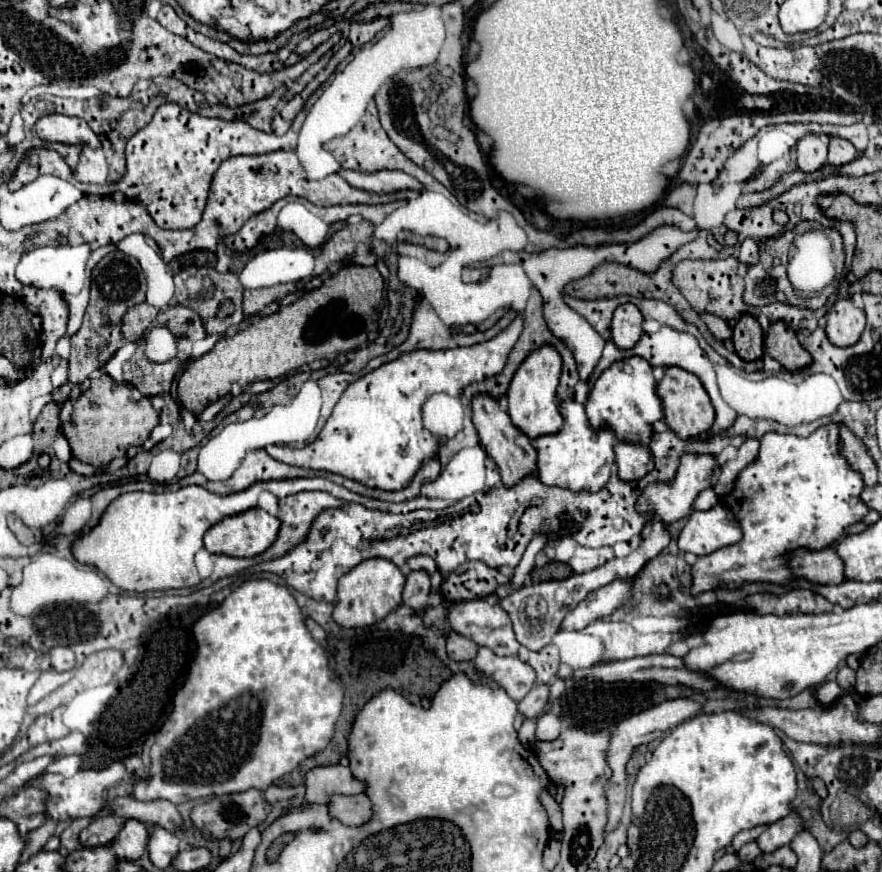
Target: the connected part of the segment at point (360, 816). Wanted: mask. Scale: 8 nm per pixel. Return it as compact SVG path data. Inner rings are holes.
M365 793L335 795L335 797L331 797L329 813L349 827L359 827L371 819L373 807L371 807L371 799Z

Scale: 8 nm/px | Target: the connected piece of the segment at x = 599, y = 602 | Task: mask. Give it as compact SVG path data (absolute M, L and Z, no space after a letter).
M633 579L629 581L613 581L611 585L605 585L597 591L591 591L587 599L583 599L567 617L561 621L559 631L577 631L585 629L589 623L595 623L597 619L603 619L611 615L619 605L623 605L631 595Z

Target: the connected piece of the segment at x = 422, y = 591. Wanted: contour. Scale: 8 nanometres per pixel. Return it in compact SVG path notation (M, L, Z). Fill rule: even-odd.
M411 571L407 575L403 589L403 605L411 607L417 615L423 615L427 607L429 591L431 591L431 577L425 571Z

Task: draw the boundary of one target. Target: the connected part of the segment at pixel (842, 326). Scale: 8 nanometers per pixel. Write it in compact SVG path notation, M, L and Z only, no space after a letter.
M839 299L829 309L827 317L827 339L837 347L851 347L859 341L865 329L865 313L857 309L849 299Z

